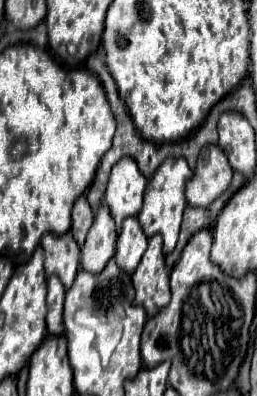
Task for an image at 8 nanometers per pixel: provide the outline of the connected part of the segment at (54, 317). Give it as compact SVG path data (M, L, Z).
M49 276L47 280L47 334L51 336L63 336L63 300L65 300L65 288L59 282L59 278Z

